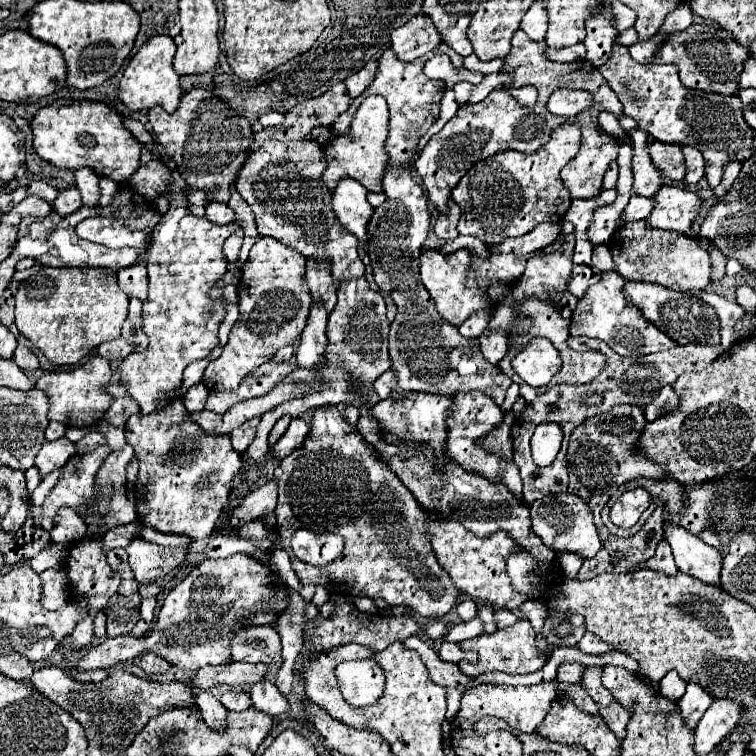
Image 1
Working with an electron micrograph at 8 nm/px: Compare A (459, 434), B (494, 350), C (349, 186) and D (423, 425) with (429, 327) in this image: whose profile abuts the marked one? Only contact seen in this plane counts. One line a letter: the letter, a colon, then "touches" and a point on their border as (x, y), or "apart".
A: touches (479, 391)
B: touches (484, 355)
C: touches (366, 225)
D: touches (420, 391)

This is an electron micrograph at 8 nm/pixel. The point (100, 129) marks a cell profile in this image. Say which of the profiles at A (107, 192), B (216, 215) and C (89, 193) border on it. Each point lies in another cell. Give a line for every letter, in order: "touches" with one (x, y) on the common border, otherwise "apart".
A: touches (111, 179)
B: apart
C: touches (88, 168)

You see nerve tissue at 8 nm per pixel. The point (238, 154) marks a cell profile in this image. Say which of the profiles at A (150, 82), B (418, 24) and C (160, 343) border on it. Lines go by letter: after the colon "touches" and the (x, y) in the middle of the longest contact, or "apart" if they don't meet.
A: touches (164, 109)
B: apart
C: touches (182, 178)

